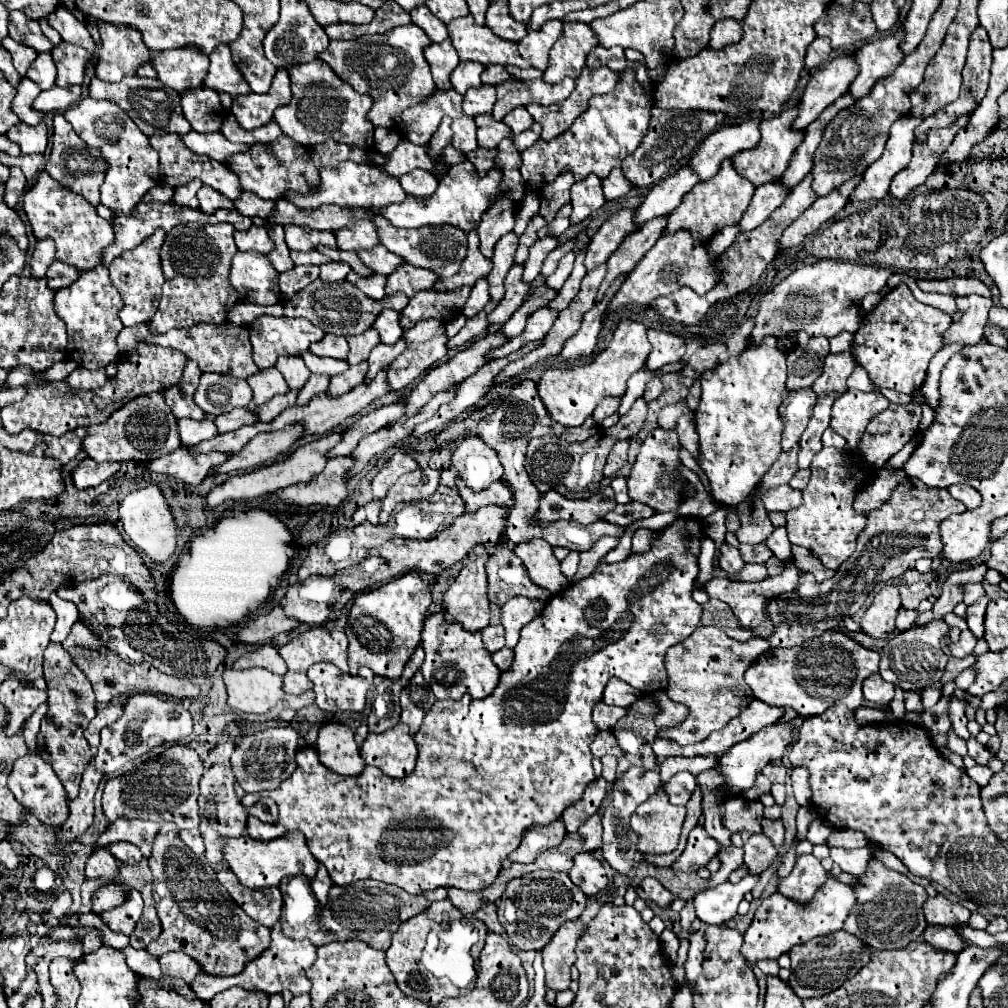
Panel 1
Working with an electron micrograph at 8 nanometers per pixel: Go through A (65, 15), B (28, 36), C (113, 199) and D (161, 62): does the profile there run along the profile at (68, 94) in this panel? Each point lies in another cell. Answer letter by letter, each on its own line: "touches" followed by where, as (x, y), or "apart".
A: apart
B: apart
C: touches (71, 105)
D: apart

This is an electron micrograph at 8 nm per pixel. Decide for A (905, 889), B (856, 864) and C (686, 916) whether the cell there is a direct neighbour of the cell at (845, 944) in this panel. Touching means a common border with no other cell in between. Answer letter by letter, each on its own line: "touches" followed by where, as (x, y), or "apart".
A: touches (856, 939)
B: apart
C: apart

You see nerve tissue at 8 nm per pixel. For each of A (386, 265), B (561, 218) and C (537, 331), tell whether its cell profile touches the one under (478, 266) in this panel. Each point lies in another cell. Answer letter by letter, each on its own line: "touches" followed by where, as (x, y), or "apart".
A: apart
B: apart
C: apart

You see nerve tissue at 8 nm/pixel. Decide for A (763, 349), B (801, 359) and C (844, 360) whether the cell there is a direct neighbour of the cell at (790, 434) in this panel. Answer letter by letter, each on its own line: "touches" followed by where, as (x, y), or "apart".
A: touches (782, 421)
B: touches (799, 388)
C: touches (814, 391)

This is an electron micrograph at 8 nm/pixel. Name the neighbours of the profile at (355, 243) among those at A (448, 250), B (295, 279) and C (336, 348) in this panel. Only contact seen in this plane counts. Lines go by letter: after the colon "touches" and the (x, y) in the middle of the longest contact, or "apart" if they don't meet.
A: touches (376, 230)
B: apart
C: apart

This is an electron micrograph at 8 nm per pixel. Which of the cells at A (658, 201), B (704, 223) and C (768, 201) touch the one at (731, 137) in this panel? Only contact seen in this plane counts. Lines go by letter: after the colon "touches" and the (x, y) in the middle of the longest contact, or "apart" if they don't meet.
A: touches (694, 171)
B: touches (717, 170)
C: apart

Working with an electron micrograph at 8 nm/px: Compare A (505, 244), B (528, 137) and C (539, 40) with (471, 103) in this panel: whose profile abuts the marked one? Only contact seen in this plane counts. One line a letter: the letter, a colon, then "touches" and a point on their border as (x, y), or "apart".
A: apart
B: apart
C: apart

